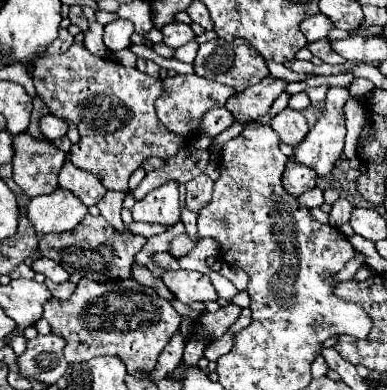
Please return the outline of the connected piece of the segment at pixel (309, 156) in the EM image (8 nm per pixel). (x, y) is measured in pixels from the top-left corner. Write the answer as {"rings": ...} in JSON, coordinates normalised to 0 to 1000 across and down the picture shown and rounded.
{"rings":[[[855,223],[845,233],[845,254],[840,254],[840,279],[835,295],[824,300],[819,321],[809,331],[798,331],[798,341],[788,346],[788,356],[778,367],[767,367],[757,377],[757,397],[752,413],[778,418],[804,428],[824,454],[840,454],[866,413],[881,403],[886,392],[886,356],[891,356],[891,300],[886,300],[886,269],[902,254],[902,233],[897,228],[876,228],[876,223]]]}

